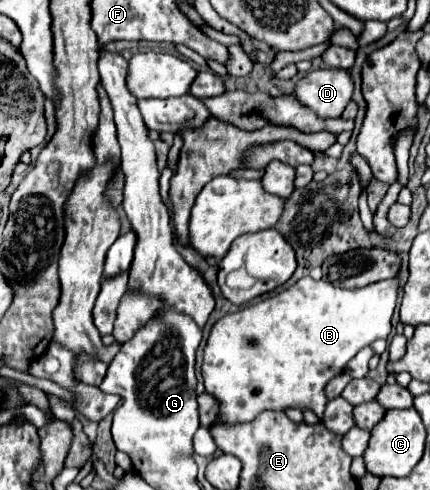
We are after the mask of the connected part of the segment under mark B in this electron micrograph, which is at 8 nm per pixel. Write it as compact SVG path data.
M308 275L273 298L265 298L239 312L223 316L209 334L201 368L205 390L221 402L221 416L217 422L249 422L261 410L285 410L289 406L301 410L311 408L321 418L327 404L323 392L325 384L341 374L345 364L361 348L379 338L387 338L398 288L399 280L396 277L369 284L365 288L339 290L325 280L315 282Z

